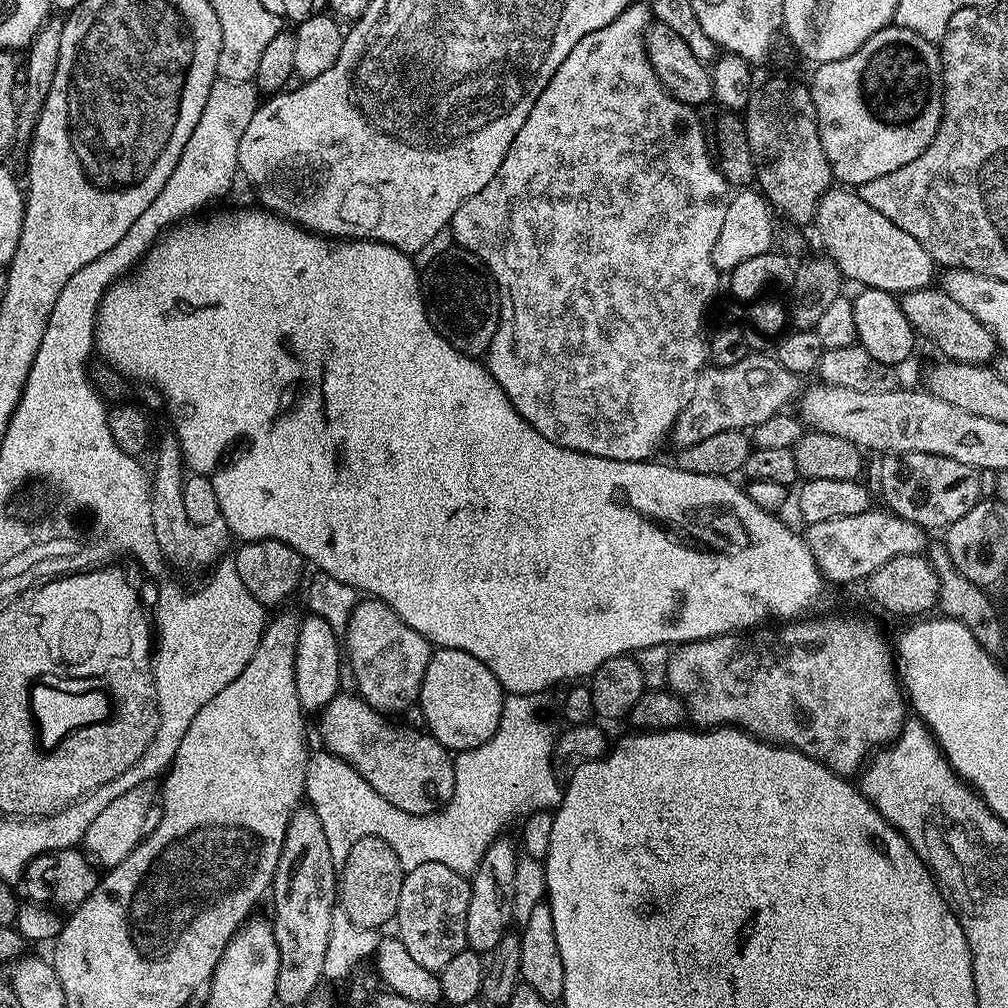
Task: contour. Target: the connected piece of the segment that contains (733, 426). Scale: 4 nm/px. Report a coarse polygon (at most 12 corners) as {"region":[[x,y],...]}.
{"region":[[771,355],[705,367],[671,443],[754,429],[793,403],[801,377]]}

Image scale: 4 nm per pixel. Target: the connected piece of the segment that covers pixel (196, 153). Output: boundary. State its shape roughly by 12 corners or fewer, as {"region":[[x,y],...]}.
{"region":[[218,78],[160,192],[176,218],[238,176],[255,83]]}

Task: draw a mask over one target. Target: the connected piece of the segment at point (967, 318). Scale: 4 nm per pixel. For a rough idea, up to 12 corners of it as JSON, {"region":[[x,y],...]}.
{"region":[[905,292],[900,308],[913,332],[941,357],[987,365],[992,332],[950,294]]}

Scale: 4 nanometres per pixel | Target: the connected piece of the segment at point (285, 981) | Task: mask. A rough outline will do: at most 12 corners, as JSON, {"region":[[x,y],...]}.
{"region":[[296,807],[270,889],[276,1000],[322,980],[338,870]]}

